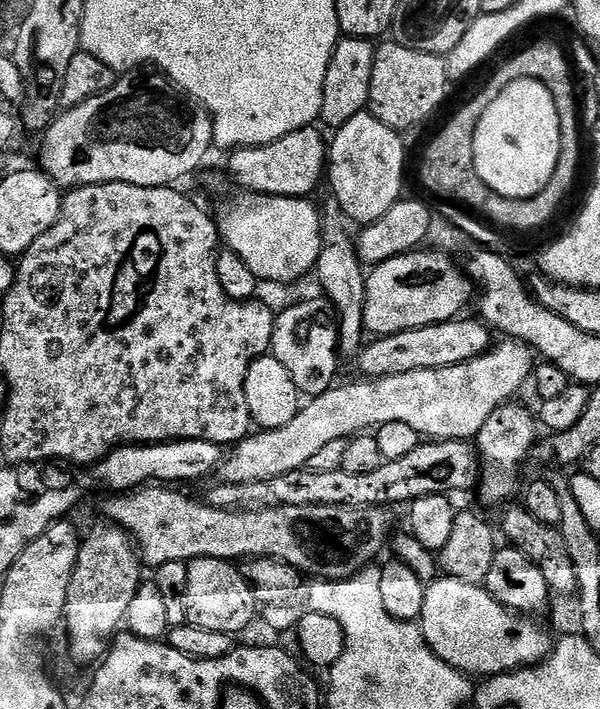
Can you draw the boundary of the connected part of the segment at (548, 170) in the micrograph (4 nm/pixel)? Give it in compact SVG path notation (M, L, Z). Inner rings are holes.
M518 78L518 82L510 82L486 106L486 110L480 116L478 130L474 130L474 166L478 170L478 178L490 186L501 197L511 200L525 200L544 189L550 182L554 170L558 166L560 157L560 115L561 105L552 97L550 90L542 86L534 78Z

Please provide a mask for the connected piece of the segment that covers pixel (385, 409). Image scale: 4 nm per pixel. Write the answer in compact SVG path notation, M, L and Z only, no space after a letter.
M500 342L491 350L484 353L483 356L474 358L470 362L462 362L458 366L446 366L438 370L410 370L410 374L394 374L393 376L384 376L380 380L371 378L361 379L361 384L343 384L337 383L335 386L328 388L321 396L313 396L301 407L300 412L294 417L290 418L290 422L286 422L286 426L281 428L274 428L271 430L260 430L255 434L249 434L235 445L225 455L219 469L218 476L225 484L245 484L246 482L266 482L270 478L278 478L282 474L290 474L299 468L307 468L310 458L314 458L314 454L318 454L318 450L323 450L330 442L338 442L339 440L348 440L357 435L367 433L369 430L375 430L380 425L386 422L406 422L413 430L418 430L421 437L431 438L433 440L467 440L471 441L478 434L478 430L482 430L482 422L486 422L486 418L490 418L490 414L494 414L494 410L499 404L507 404L513 399L512 396L524 383L529 383L530 377L534 372L534 353L527 344L523 342Z

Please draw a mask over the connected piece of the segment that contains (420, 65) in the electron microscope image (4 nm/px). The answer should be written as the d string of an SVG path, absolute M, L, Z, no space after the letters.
M395 42L387 43L376 48L374 74L370 74L367 111L371 112L374 118L378 118L378 122L397 130L405 130L404 128L412 128L415 124L422 123L427 116L434 115L436 107L447 98L448 84L450 85L448 61L443 56L435 56L422 50L410 50Z

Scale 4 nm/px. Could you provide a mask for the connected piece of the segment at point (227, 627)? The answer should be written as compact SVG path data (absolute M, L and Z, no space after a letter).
M198 558L187 561L190 570L188 588L186 589L186 610L188 623L198 626L202 630L218 630L229 634L237 634L243 628L252 624L252 619L257 619L258 605L250 586L246 582L243 571L233 561L219 560L218 558Z

